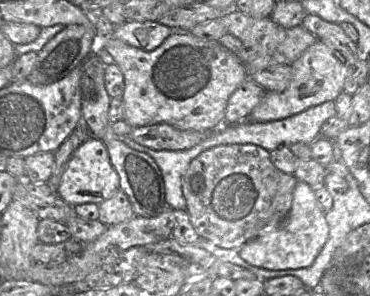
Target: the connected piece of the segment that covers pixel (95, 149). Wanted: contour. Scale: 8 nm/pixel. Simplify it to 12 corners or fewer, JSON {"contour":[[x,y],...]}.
{"contour":[[88,137],[57,188],[69,205],[101,204],[120,188],[106,146]]}

